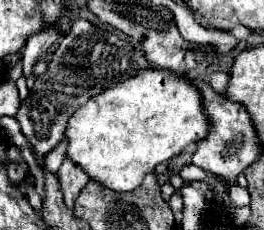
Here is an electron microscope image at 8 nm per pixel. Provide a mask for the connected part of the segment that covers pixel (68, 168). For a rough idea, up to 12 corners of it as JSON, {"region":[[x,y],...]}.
{"region":[[73,160],[57,170],[65,204],[73,202],[89,182],[85,170]]}

